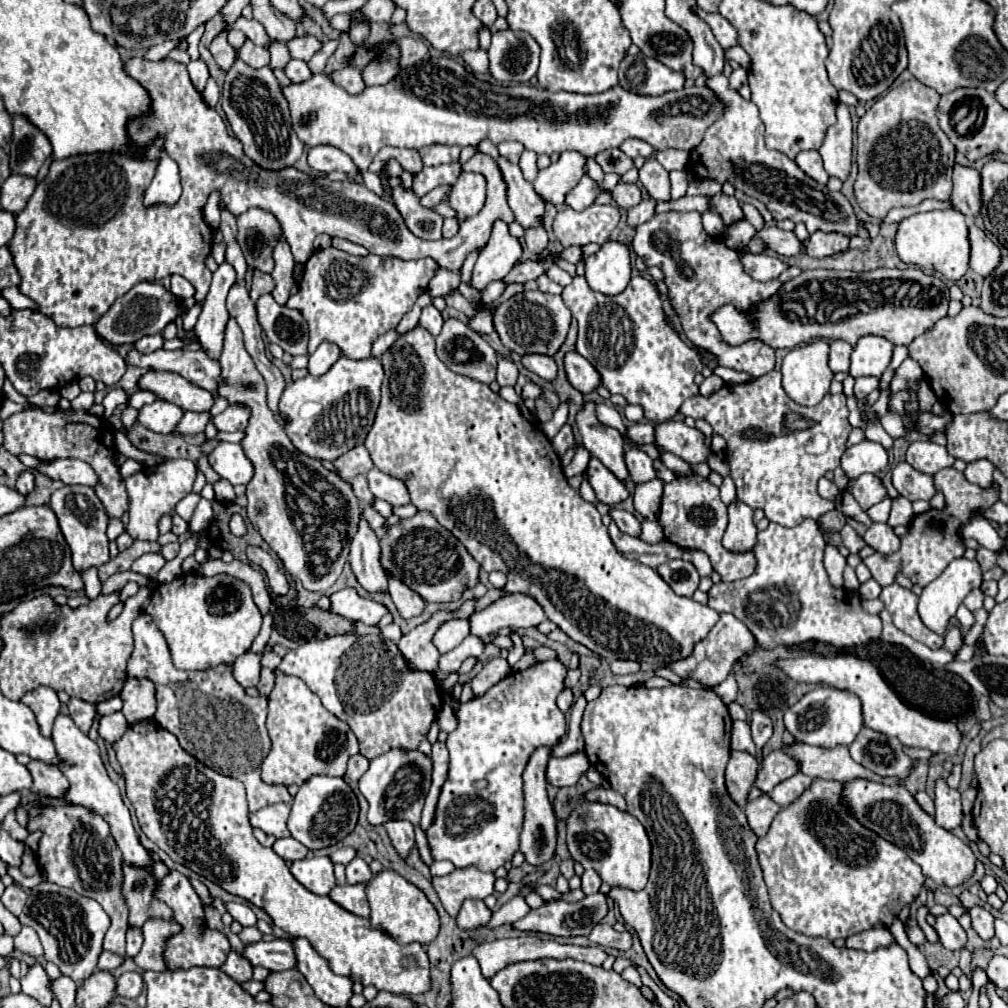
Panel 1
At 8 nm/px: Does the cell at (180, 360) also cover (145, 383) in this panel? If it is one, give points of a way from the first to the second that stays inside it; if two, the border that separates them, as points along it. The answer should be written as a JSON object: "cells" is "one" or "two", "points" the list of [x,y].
{"cells":"two","points":[[148,370],[168,371],[181,375],[181,377],[194,383],[197,387],[202,387],[214,394]]}

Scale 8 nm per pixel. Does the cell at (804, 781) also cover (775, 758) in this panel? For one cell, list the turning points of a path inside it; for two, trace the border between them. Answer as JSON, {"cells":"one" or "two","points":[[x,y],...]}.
{"cells":"two","points":[[769,794],[781,781],[785,781],[785,779],[789,779],[789,777],[793,777],[793,775],[800,772]]}

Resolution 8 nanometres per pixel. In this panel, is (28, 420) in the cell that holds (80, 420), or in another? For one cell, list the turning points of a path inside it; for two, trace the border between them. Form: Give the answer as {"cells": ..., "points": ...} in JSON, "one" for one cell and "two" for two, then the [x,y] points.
{"cells":"one","points":[[57,418],[33,413]]}

